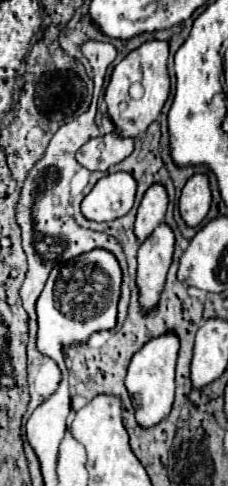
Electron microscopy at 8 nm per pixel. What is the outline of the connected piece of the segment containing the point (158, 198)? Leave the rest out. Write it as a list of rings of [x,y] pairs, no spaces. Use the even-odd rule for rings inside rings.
[[[153,183],[147,189],[147,193],[139,205],[139,211],[137,211],[135,235],[137,235],[139,243],[145,241],[145,237],[151,235],[153,229],[163,221],[165,211],[167,211],[167,203],[169,203],[169,197],[167,197],[165,185]]]

